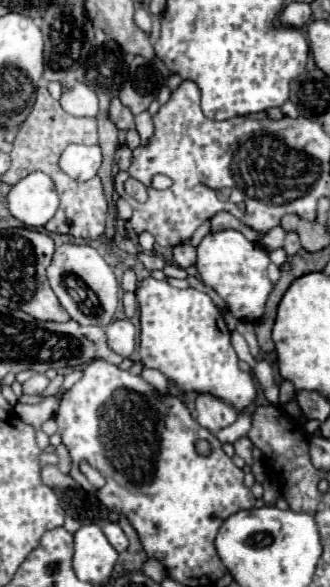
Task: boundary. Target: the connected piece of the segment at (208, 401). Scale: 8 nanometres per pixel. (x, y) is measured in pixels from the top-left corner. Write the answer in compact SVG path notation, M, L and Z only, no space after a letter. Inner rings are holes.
M199 394L195 408L197 408L197 422L211 432L219 432L221 428L233 424L237 418L235 408L209 394Z

